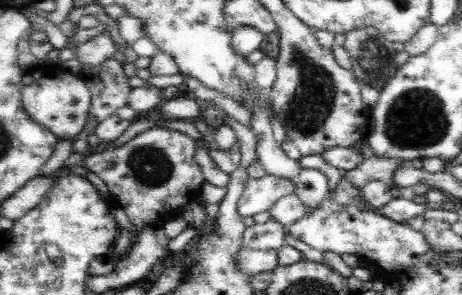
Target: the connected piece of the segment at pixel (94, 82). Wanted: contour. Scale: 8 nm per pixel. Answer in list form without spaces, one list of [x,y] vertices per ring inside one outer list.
[[[111,58],[98,67],[79,71],[78,75],[86,81],[92,92],[92,101],[88,112],[88,123],[82,129],[82,133],[73,139],[72,153],[90,147],[88,137],[95,134],[96,127],[108,117],[112,117],[118,108],[128,104],[131,87],[127,82],[128,78],[122,72],[123,65]]]

